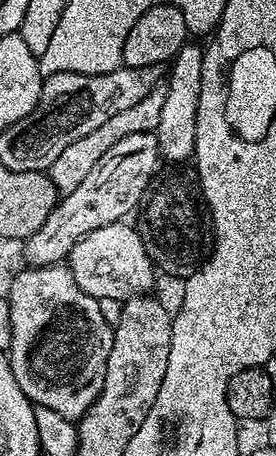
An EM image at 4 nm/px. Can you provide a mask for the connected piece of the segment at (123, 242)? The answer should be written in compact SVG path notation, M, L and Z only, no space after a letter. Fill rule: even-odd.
M126 221L105 224L105 228L97 228L93 232L89 232L89 236L82 238L71 250L69 265L73 272L73 280L77 280L79 287L89 296L123 302L129 298L146 295L150 291L147 289L154 284L155 277L157 277L155 263L148 256L143 238L139 235L138 229L134 225L127 225Z

